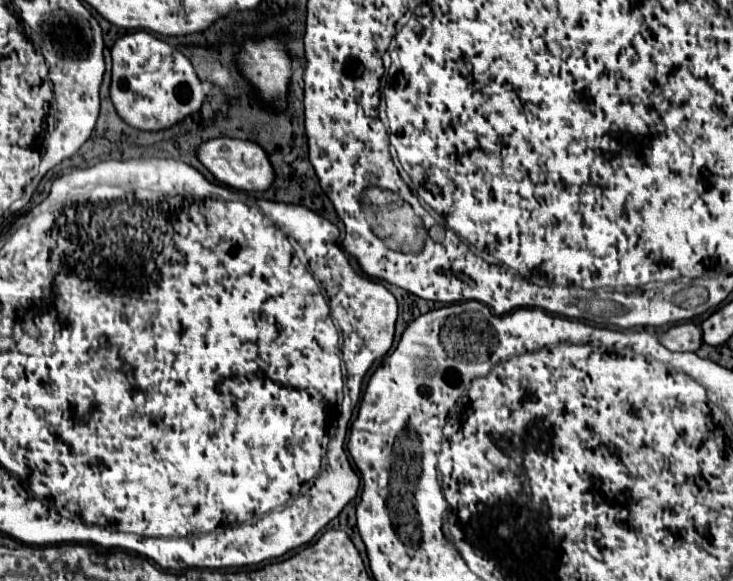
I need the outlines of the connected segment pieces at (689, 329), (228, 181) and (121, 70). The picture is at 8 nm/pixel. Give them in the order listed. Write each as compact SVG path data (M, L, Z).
M680 323L670 327L658 341L670 351L696 351L702 345L702 331L694 323Z
M212 139L196 149L198 161L214 175L216 181L240 191L266 191L274 181L272 165L264 149L252 141L240 139Z
M134 31L120 37L112 47L112 85L110 99L118 115L142 131L158 131L194 115L202 107L202 83L190 61L168 43L146 31Z

